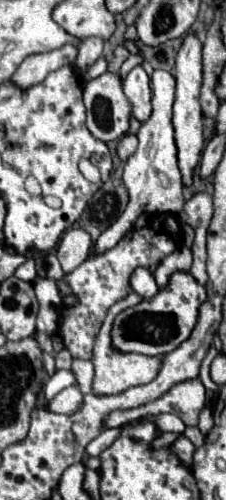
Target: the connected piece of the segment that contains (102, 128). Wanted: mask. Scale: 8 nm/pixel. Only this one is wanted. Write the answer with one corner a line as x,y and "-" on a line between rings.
115,73
85,83
83,101
87,107
87,127
99,141
115,141
129,129
131,103
123,93
123,79

